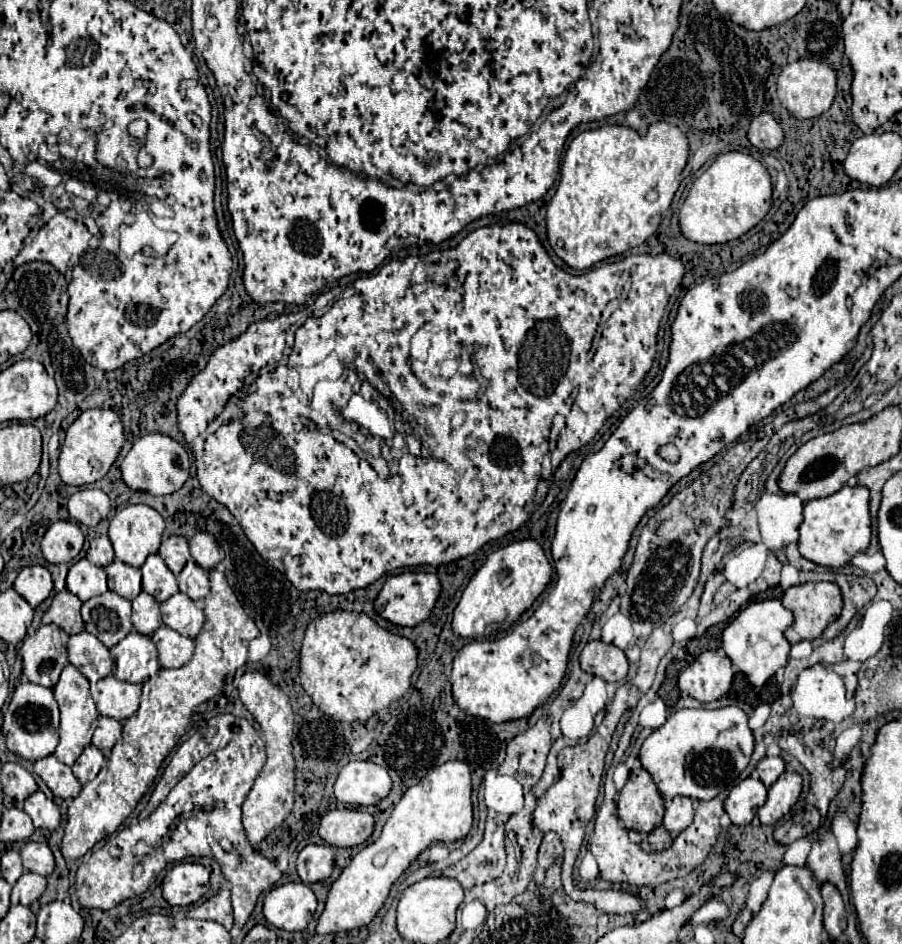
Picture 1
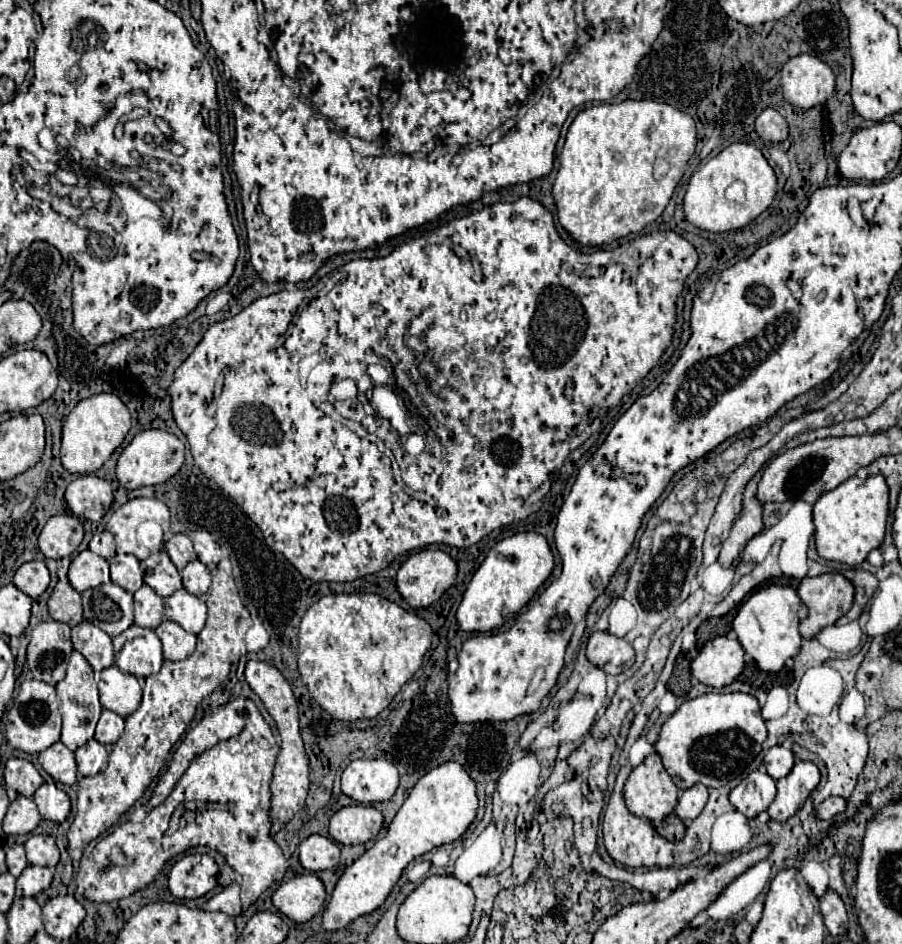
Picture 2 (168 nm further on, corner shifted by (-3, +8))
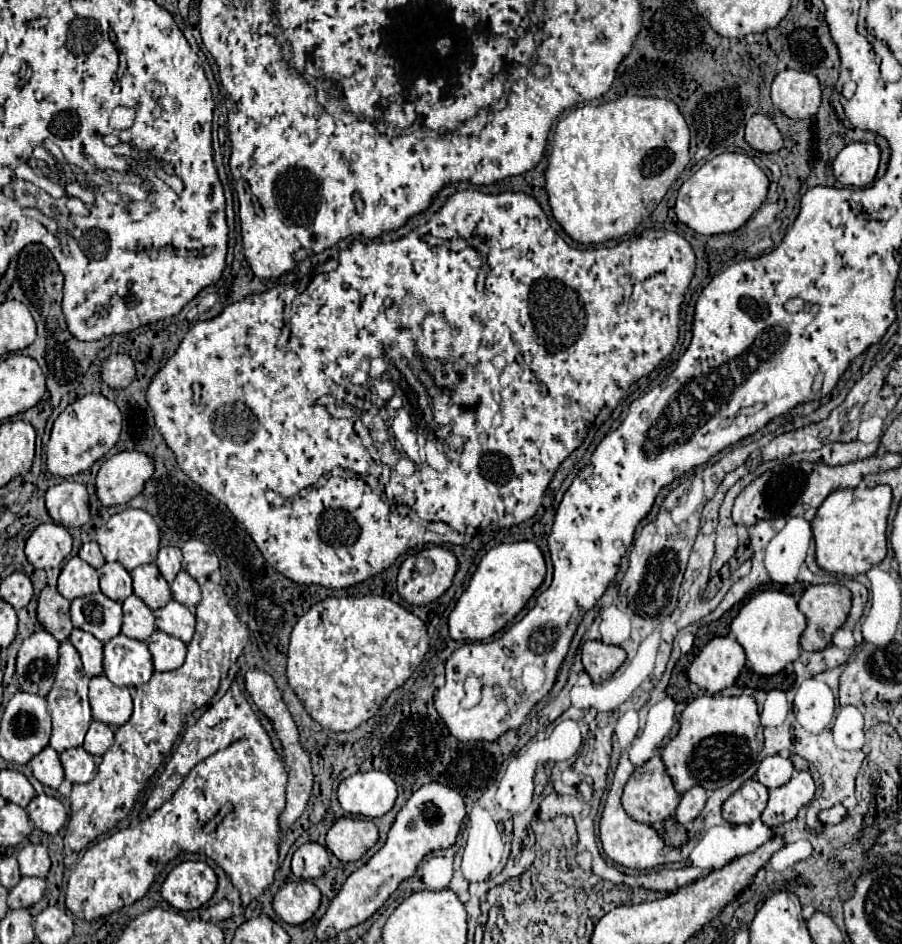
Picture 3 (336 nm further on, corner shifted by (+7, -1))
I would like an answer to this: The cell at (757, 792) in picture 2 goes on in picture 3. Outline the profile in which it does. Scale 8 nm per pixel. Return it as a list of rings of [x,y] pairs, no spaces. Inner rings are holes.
[[[748,779],[732,797],[724,801],[722,817],[734,825],[752,823],[762,815],[766,801],[768,801],[768,789],[760,781]]]

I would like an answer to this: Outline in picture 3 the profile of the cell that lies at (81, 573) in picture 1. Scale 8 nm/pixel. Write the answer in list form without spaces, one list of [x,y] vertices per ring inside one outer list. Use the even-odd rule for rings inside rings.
[[[72,557],[58,577],[58,591],[68,601],[98,593],[100,592],[98,571],[84,563],[80,557]]]

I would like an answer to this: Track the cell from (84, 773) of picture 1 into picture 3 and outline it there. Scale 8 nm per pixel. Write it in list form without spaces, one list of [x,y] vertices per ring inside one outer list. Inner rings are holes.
[[[82,747],[62,751],[60,761],[64,765],[64,773],[70,783],[88,783],[98,773],[94,757],[90,753],[86,753]]]

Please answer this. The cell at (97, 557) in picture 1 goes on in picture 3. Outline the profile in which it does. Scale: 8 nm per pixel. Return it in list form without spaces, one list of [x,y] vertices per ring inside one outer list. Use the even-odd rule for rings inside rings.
[[[96,541],[84,543],[84,545],[80,547],[80,557],[82,557],[88,565],[92,565],[92,567],[96,567],[96,569],[104,565],[104,557],[102,557],[102,553],[100,553]]]

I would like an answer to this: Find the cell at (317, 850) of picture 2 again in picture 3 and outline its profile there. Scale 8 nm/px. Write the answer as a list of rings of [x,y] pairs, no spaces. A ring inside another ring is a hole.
[[[304,843],[292,857],[292,873],[300,879],[318,879],[330,867],[328,851],[318,843]]]

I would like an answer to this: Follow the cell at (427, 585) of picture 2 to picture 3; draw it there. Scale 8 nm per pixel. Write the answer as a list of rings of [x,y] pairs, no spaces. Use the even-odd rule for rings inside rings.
[[[440,545],[422,549],[422,551],[406,557],[406,561],[400,565],[398,593],[412,605],[426,605],[426,603],[438,599],[452,585],[456,569],[458,569],[458,559],[450,549],[440,547]]]

